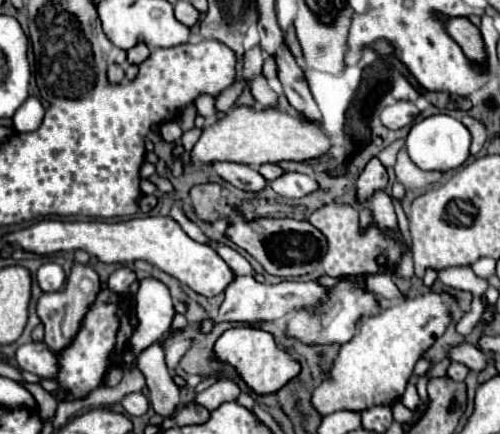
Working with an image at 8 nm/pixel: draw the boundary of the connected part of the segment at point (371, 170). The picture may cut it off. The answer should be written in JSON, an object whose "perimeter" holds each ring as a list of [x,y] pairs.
{"perimeter":[[[373,158],[357,180],[357,202],[361,204],[367,202],[373,196],[373,192],[385,190],[385,186],[387,186],[387,170],[377,158]]]}

